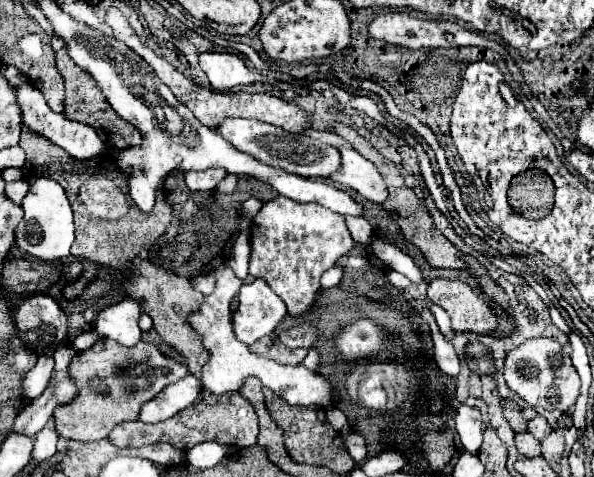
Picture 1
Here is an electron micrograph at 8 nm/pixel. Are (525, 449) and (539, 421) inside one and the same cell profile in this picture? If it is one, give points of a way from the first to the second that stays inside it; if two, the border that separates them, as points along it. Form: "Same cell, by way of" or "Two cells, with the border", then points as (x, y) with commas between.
Two cells, with the border (527, 431), (530, 434), (532, 434), (534, 438), (537, 438), (539, 441), (541, 441)

